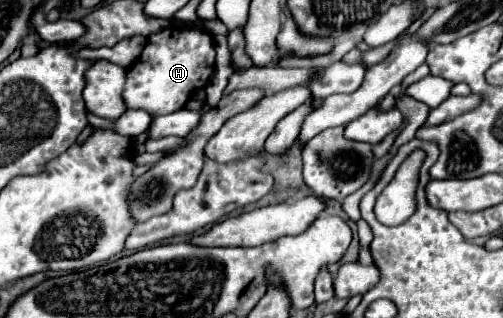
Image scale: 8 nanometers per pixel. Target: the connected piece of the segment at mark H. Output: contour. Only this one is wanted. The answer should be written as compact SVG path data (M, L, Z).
M170 26L148 36L140 58L128 68L124 102L128 108L142 108L150 116L162 116L184 108L196 90L206 88L214 72L214 38L196 26Z

